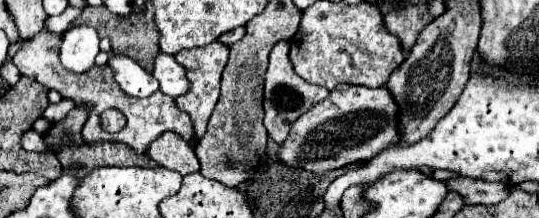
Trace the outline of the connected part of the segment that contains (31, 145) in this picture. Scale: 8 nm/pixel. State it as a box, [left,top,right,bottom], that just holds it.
[21,129,48,152]

